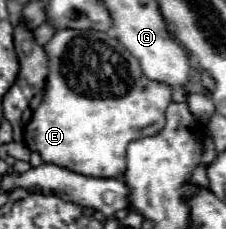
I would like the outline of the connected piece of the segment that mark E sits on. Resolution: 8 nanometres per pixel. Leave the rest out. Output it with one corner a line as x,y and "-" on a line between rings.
59,29
43,49
49,59
49,75
45,81
43,103
25,125
25,145
31,151
37,151
43,163
55,163
89,177
121,177
125,173
127,143
163,129
165,109
171,103
173,89
147,79
139,61
117,39
103,31

